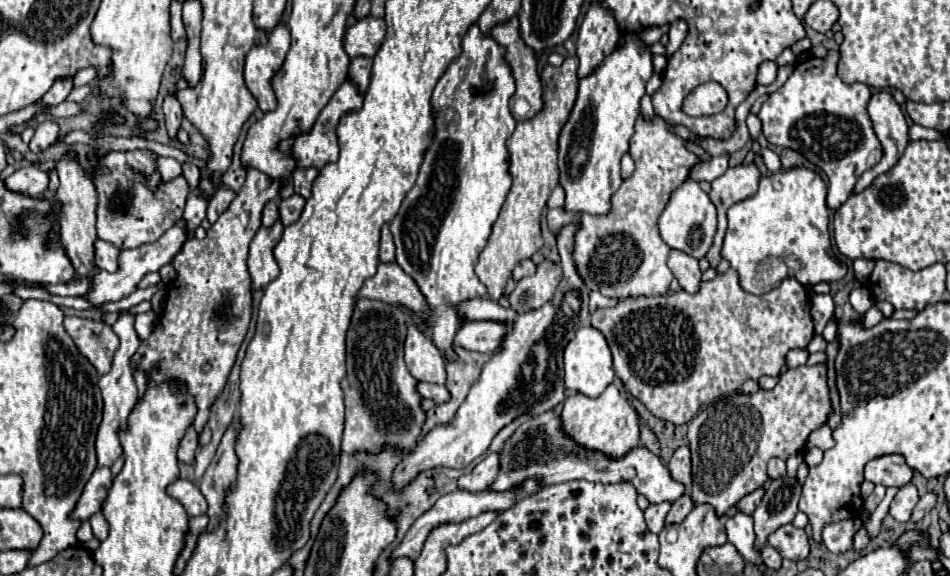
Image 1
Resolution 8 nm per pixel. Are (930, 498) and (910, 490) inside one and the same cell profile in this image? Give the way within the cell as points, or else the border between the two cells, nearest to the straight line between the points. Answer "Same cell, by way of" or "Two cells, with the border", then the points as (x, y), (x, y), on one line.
Two cells, with the border (910, 521), (913, 509), (915, 508), (915, 505), (917, 505), (917, 503), (920, 501), (920, 498)

